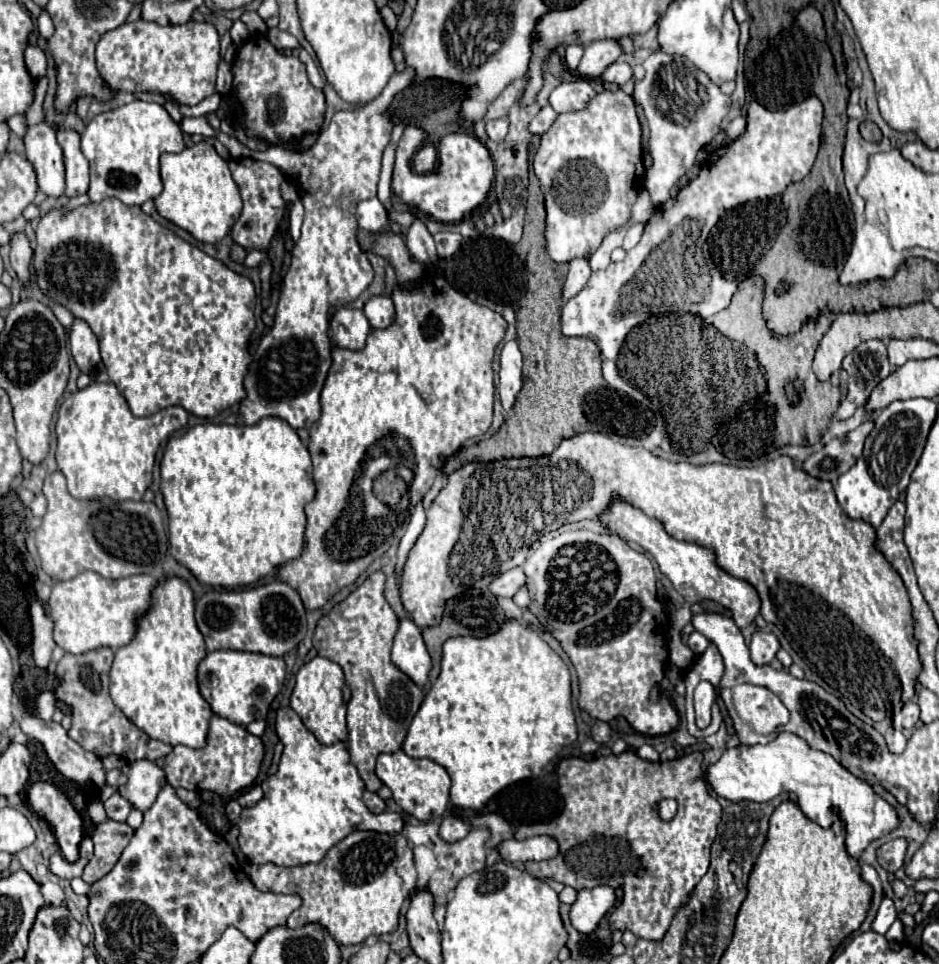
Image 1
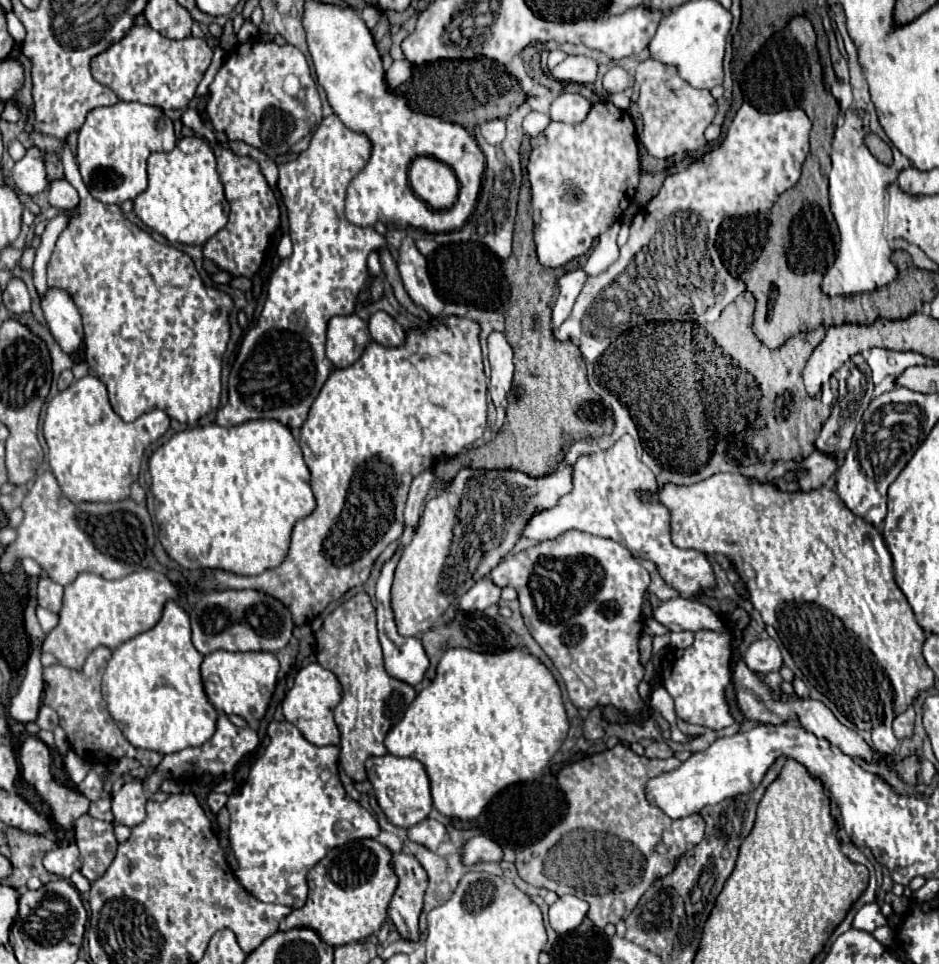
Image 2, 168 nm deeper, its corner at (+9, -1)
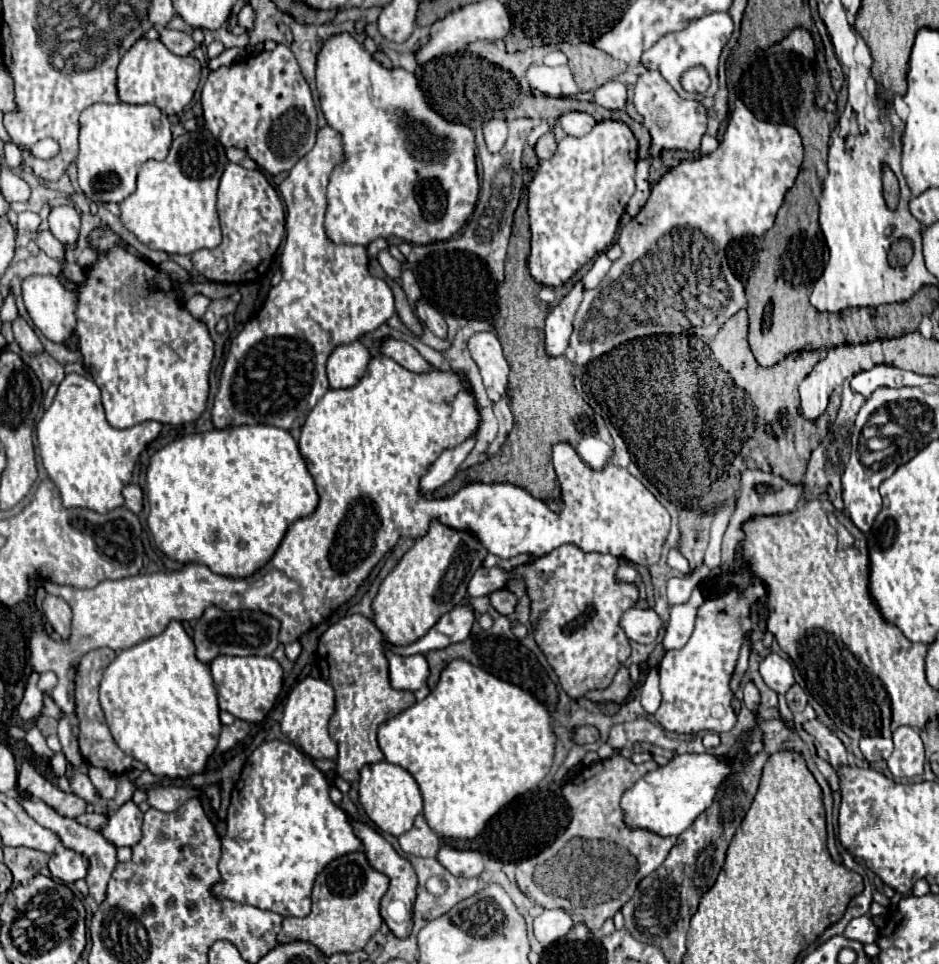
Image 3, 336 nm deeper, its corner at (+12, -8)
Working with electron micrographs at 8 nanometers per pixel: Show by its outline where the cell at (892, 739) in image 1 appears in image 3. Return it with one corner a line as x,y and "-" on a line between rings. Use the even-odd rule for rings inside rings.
865,736
859,740
859,748
869,762
887,760
893,752
893,742
883,736

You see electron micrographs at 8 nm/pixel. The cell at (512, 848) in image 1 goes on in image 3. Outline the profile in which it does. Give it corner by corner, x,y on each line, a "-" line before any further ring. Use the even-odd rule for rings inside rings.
445,846
439,850
437,860
455,876
475,878
483,872
483,856
477,850
455,850

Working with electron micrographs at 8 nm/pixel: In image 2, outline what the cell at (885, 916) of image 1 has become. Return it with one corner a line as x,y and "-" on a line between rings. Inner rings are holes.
876,903
864,905
852,921
854,929
862,929
862,931
868,931
868,933
872,933
880,925
886,925
886,917
880,913
880,907

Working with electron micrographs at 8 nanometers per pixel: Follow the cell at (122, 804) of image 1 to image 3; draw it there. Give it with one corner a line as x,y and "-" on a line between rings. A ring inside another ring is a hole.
89,810
89,812
85,812
83,816
79,816
79,818
77,818
77,822
79,822
79,824
83,824
83,826
87,826
87,828
101,830
101,828
107,824
107,814
97,814
97,812

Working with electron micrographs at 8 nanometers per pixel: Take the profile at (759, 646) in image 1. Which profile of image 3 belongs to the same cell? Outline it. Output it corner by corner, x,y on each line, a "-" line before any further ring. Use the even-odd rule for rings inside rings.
769,654
759,664
759,674
765,680
769,688
773,688
777,694
785,694
793,680
793,668
787,660
783,660
779,654

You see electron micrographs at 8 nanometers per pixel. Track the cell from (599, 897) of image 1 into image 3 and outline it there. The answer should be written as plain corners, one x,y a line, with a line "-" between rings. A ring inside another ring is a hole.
557,908
557,910
545,910
541,916
535,918
533,928
535,928
535,938
543,944
549,946
553,942
557,942
559,938
563,938
573,926
571,914

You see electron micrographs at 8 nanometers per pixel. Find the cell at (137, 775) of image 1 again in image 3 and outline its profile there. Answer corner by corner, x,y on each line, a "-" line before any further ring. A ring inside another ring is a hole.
129,800
109,818
107,826
101,832
115,846
135,846
141,836
141,824
143,812
133,800

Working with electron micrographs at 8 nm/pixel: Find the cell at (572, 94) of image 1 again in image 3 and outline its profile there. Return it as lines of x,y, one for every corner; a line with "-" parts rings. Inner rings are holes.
565,112
557,118
557,124
569,136
585,136
597,122
587,112

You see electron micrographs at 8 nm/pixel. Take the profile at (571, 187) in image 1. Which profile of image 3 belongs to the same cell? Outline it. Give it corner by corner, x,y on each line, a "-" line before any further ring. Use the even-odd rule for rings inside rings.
603,120
581,138
565,136
557,142
557,152
549,160
541,160
537,172
529,184
529,222
531,222
531,256
529,270
539,284
559,286
567,282
583,264
595,254
603,252
619,226
619,218
625,212
629,198
635,192
635,162
637,140
627,124
617,120

